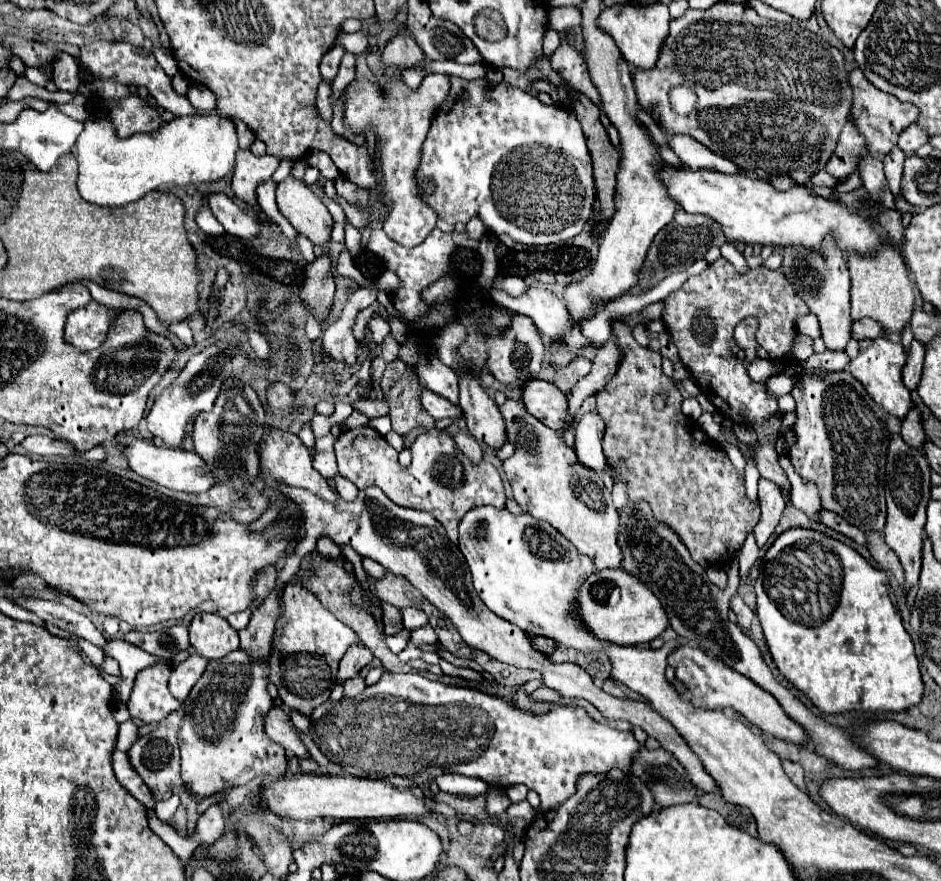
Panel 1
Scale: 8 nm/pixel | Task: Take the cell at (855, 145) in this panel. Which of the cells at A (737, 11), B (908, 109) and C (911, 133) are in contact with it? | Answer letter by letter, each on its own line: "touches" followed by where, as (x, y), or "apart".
A: touches (836, 144)
B: touches (860, 134)
C: apart

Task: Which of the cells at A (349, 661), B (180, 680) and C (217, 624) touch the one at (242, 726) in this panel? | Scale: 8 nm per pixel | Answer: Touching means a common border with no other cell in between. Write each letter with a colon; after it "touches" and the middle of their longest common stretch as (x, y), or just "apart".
A: apart
B: touches (196, 682)
C: touches (225, 655)

